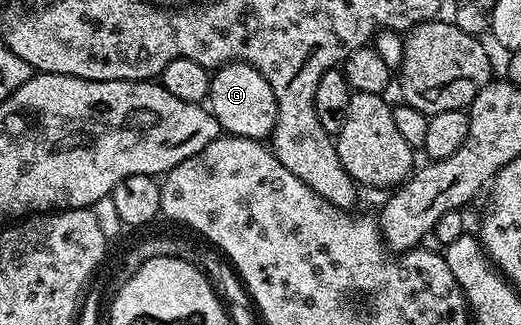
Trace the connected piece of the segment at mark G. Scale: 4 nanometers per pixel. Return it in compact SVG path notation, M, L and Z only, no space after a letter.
M232 60L218 68L219 71L211 74L206 101L211 115L219 121L220 131L242 138L266 139L275 129L277 104L273 88L269 88L265 76L261 76L261 72L257 72L257 68L253 68L248 62Z

